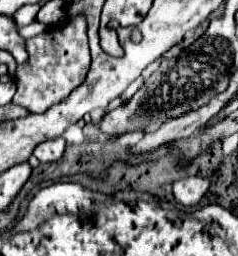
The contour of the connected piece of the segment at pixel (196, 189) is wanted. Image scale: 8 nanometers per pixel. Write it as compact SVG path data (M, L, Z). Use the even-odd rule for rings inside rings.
M186 177L174 183L174 197L184 207L194 207L200 203L200 199L206 195L210 187L210 181L204 177Z

